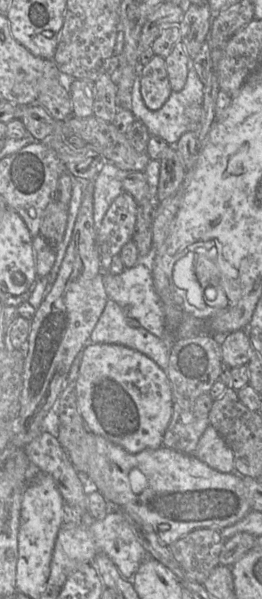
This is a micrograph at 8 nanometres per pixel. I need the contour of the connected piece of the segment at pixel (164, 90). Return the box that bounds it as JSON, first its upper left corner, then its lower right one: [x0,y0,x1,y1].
[140,55,172,110]

